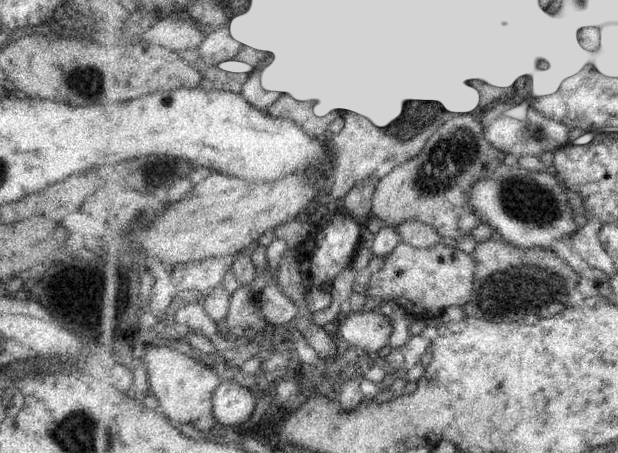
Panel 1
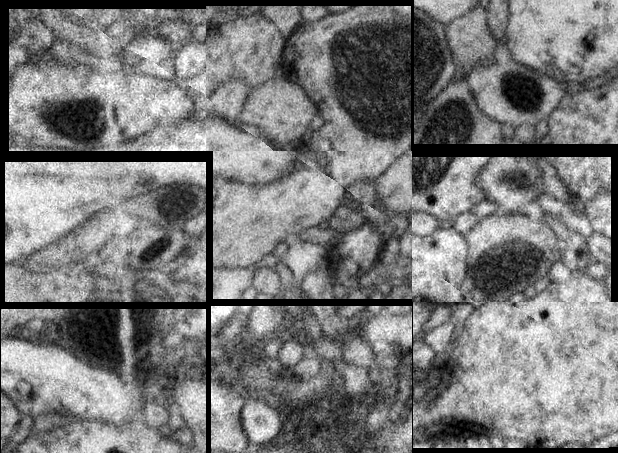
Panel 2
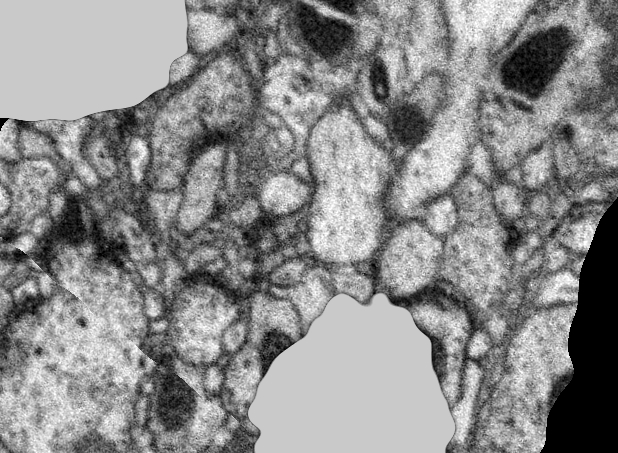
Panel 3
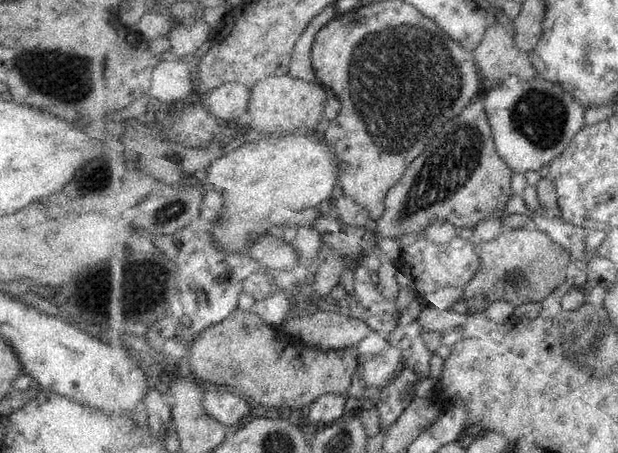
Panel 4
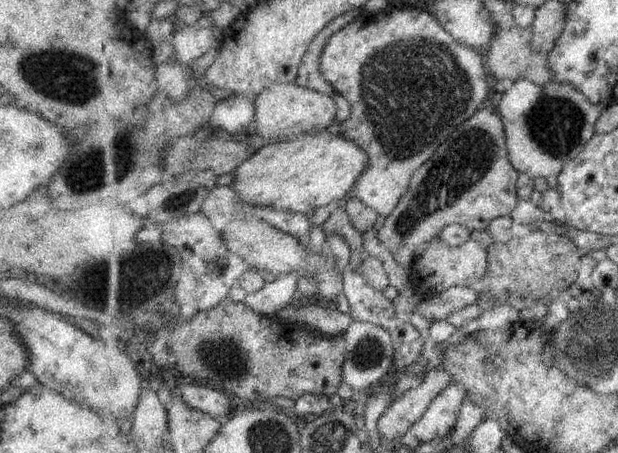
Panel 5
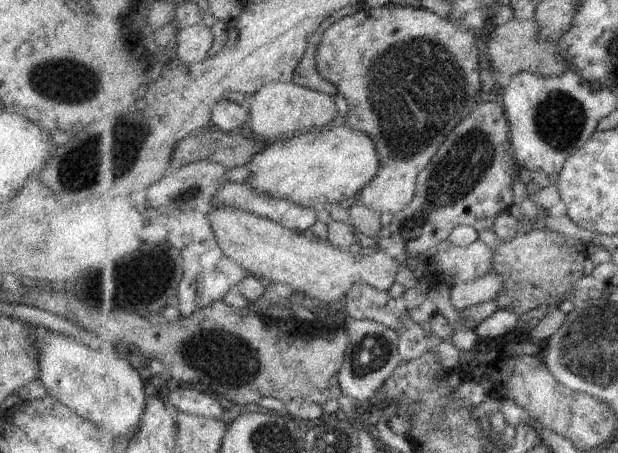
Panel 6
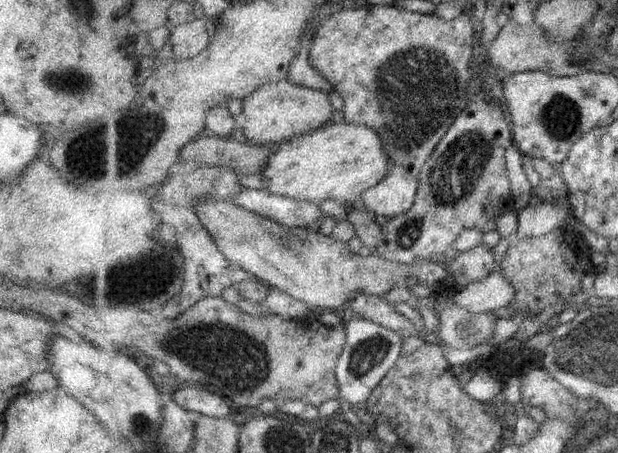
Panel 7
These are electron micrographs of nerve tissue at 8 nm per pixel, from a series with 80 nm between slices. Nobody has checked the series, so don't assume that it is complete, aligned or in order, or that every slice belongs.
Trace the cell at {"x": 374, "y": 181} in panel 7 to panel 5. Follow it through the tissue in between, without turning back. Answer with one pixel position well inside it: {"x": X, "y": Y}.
{"x": 301, "y": 174}

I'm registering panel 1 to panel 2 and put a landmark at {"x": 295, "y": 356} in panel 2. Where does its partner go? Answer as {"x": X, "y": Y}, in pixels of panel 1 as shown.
{"x": 270, "y": 345}

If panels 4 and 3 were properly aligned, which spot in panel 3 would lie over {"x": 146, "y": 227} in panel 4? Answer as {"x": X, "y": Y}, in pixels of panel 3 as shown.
{"x": 376, "y": 64}

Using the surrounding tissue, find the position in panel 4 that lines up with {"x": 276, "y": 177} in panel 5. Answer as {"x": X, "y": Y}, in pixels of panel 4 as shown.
{"x": 264, "y": 171}

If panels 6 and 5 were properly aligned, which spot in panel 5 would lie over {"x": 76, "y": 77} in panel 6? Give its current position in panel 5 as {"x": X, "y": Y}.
{"x": 73, "y": 73}

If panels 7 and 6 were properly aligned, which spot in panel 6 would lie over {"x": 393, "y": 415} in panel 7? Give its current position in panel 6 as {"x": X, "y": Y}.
{"x": 395, "y": 418}

